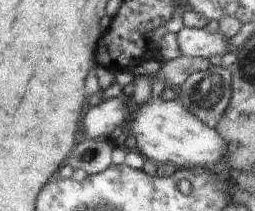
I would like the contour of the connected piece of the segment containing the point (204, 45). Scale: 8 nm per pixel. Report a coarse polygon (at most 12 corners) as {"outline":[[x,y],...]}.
{"outline":[[184,26],[176,34],[180,53],[208,60],[223,56],[230,39],[220,31]]}

